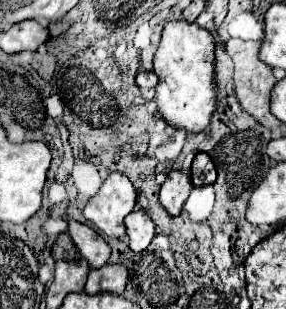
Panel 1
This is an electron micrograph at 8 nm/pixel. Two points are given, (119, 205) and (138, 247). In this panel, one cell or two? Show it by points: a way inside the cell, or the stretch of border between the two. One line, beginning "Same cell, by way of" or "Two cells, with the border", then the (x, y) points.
Two cells, with the border (126, 239), (127, 231), (125, 226), (125, 218), (137, 207)

